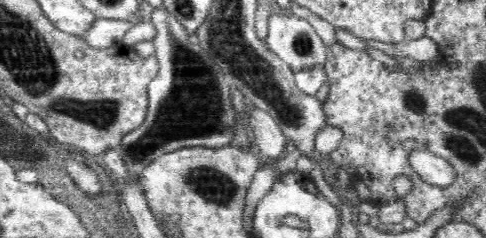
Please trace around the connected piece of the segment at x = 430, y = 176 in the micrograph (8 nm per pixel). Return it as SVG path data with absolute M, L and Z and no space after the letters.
M412 150L410 164L422 181L438 187L448 187L456 179L454 167L438 155Z

